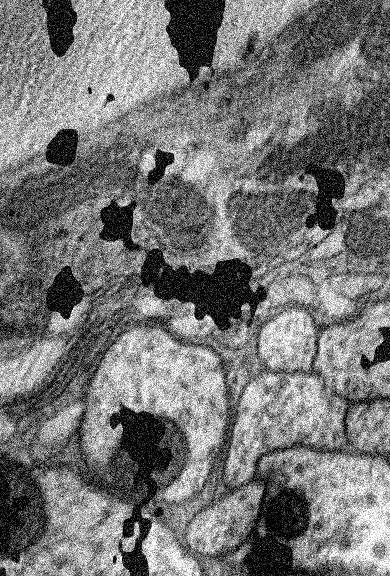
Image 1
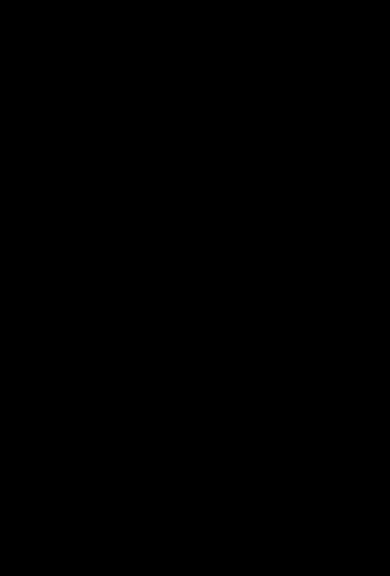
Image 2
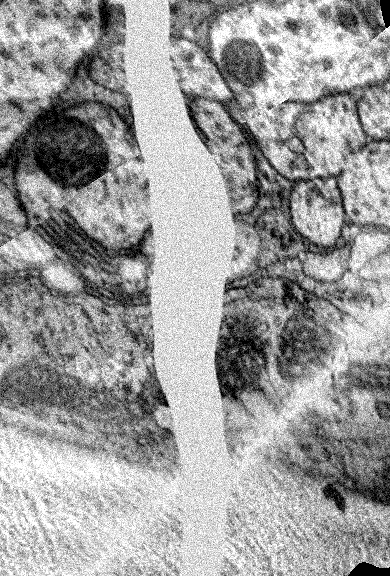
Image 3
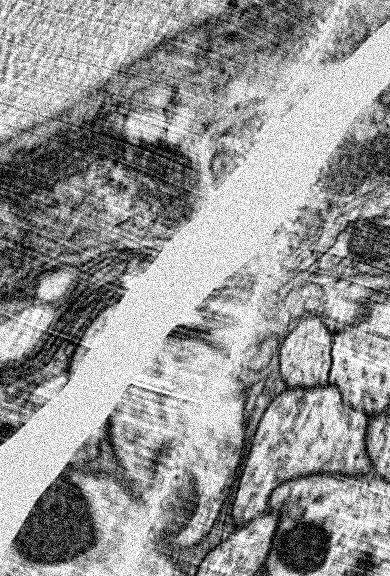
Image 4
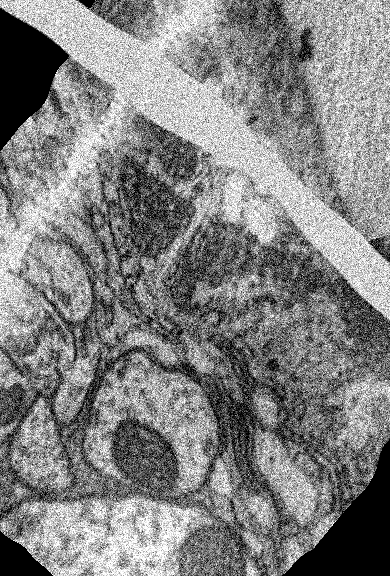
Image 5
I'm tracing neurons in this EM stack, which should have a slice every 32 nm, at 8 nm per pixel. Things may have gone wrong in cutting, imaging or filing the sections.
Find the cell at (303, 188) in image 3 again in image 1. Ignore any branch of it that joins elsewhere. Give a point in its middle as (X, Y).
(288, 342)

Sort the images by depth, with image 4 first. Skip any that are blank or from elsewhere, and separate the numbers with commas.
4, 1, 3, 5

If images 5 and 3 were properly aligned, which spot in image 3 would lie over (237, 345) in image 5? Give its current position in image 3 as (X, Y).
(119, 308)

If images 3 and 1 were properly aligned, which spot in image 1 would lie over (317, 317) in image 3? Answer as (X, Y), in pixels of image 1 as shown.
(281, 248)

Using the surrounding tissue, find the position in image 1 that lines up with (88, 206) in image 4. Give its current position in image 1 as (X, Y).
(93, 234)

